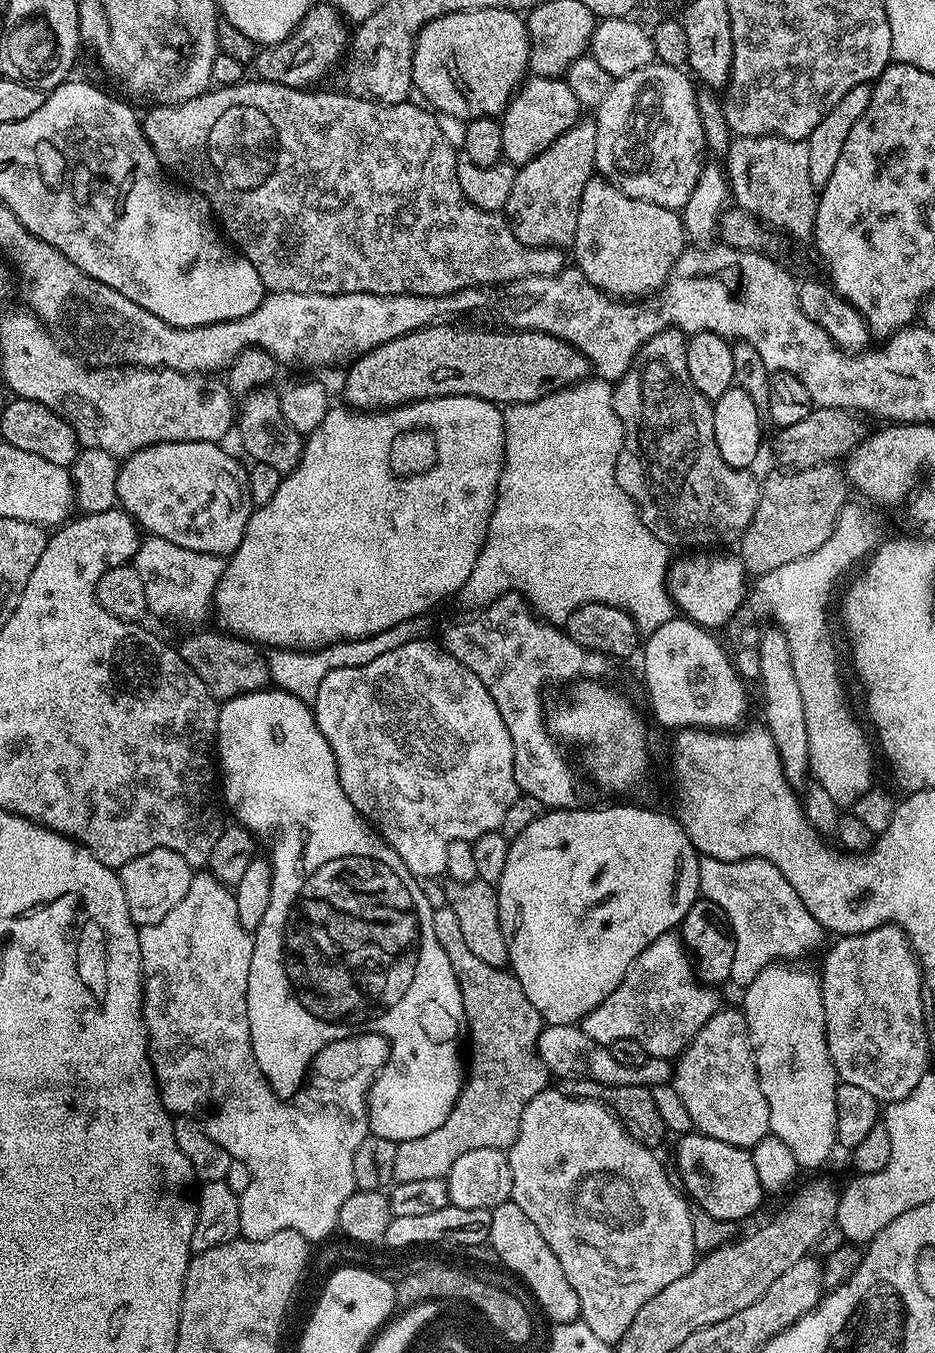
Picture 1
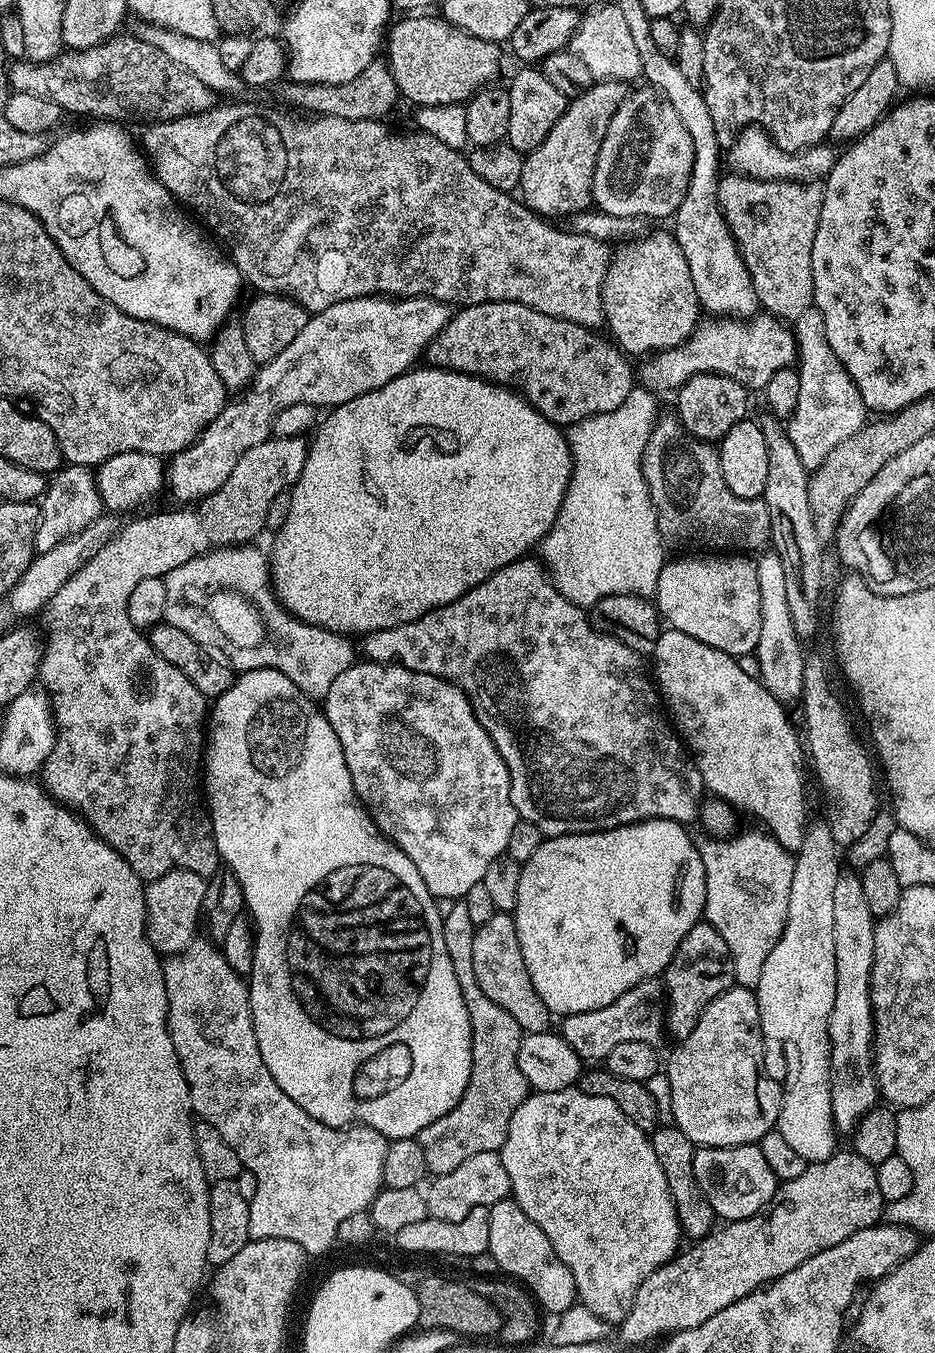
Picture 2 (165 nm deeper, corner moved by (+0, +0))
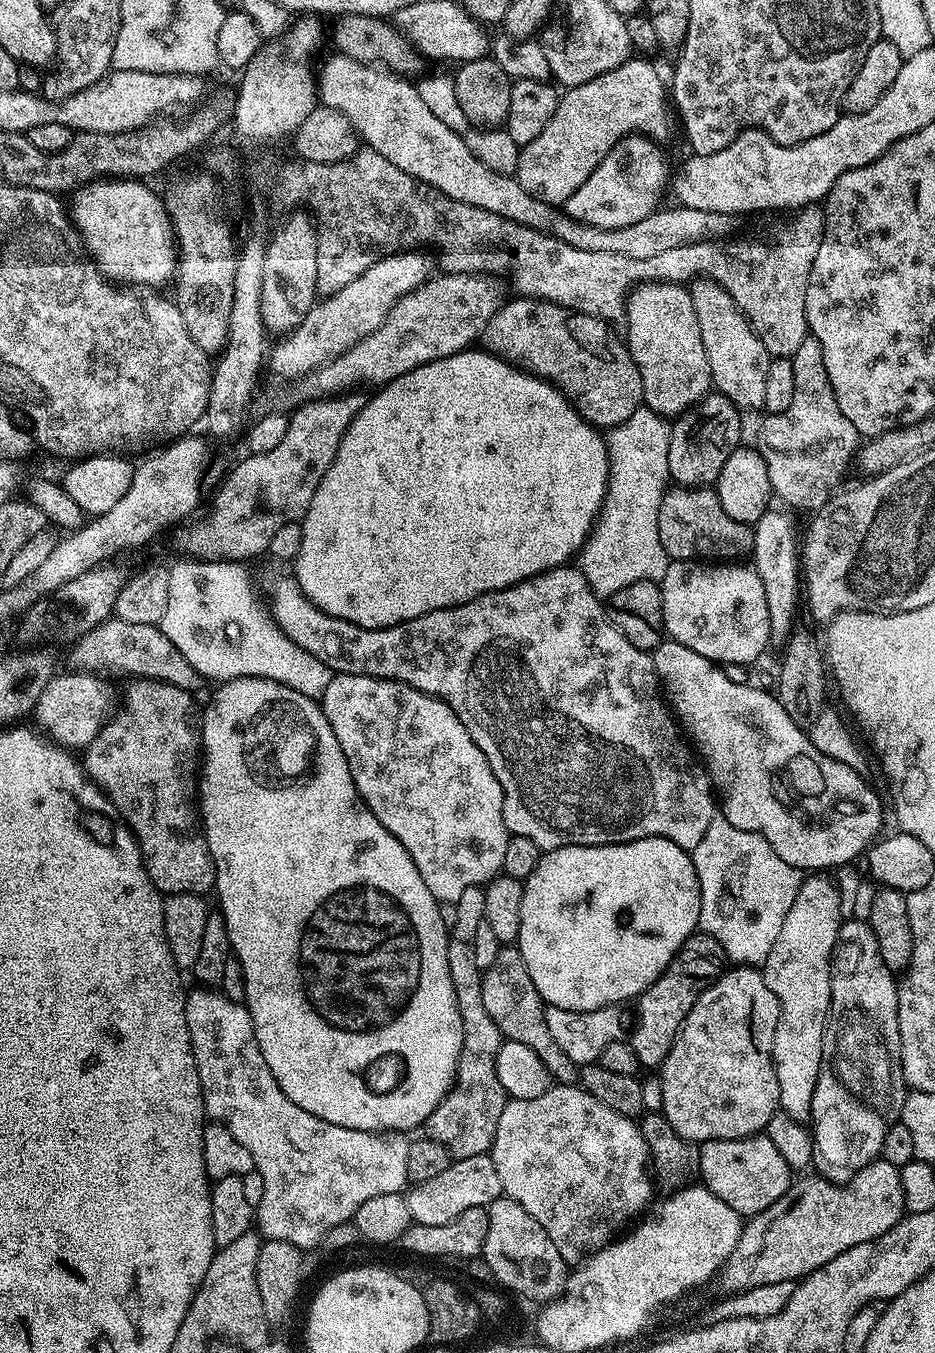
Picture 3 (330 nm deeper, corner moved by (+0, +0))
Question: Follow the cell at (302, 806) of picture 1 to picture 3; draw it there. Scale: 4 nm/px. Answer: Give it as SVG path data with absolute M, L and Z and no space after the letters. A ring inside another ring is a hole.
M243 676L237 680L225 680L217 688L220 689L213 694L208 709L203 709L202 723L200 725L202 771L198 776L198 815L202 821L204 837L212 855L212 864L216 867L214 896L220 899L218 911L226 922L226 934L232 947L231 955L242 966L244 989L246 990L244 1004L254 1022L254 1034L258 1042L258 1050L262 1054L262 1058L266 1058L266 1066L270 1066L270 1074L274 1074L282 1094L286 1094L286 1098L290 1098L290 1102L294 1102L294 1106L302 1106L302 1110L314 1114L314 1118L322 1118L322 1122L334 1122L334 1126L342 1126L350 1130L362 1130L363 1132L398 1132L404 1134L409 1131L407 1128L419 1129L424 1120L430 1118L430 1114L436 1109L438 1102L442 1102L442 1098L448 1093L448 1089L452 1087L456 1079L456 1067L462 1050L462 1014L458 1014L458 998L454 998L454 982L450 982L450 966L448 965L448 934L450 928L446 923L445 913L444 916L440 913L441 901L436 900L434 894L430 894L430 890L426 887L426 882L422 882L422 874L418 874L418 866L414 866L414 858L410 858L410 854L406 854L402 842L398 842L398 838L394 838L394 834L390 834L390 830L386 830L386 826L382 826L378 822L378 818L374 818L374 814L364 805L363 798L360 797L358 790L354 786L354 778L350 774L346 754L342 754L342 746L338 746L338 738L334 738L334 730L330 730L330 722L324 716L324 709L317 701L311 700L309 696L298 694L298 690L294 690L288 684L279 684L266 679L265 676ZM390 1055L399 1056L404 1061L404 1074L401 1076L399 1084L391 1092L376 1092L368 1086L365 1073L367 1073L369 1066L375 1062L377 1056Z

